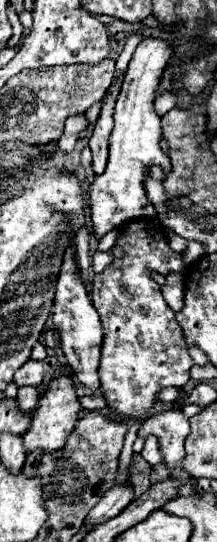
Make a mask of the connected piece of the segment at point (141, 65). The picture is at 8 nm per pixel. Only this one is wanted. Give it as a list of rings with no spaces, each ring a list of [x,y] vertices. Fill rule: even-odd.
[[[159,38],[143,40],[129,64],[129,70],[123,78],[121,92],[115,104],[115,128],[109,138],[109,162],[101,176],[97,176],[89,186],[89,208],[93,220],[95,238],[103,238],[107,232],[133,218],[153,218],[155,208],[147,200],[143,190],[145,168],[157,164],[169,174],[169,158],[159,146],[161,140],[161,118],[153,110],[155,88],[159,86],[161,74],[171,58],[171,46]]]

